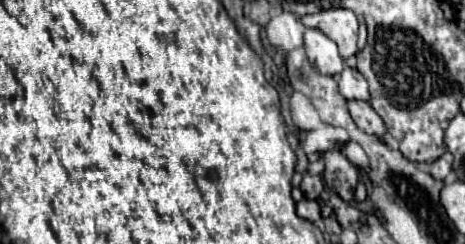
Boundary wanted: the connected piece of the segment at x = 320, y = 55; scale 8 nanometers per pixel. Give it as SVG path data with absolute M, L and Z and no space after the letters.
M306 29L304 35L304 49L308 61L322 73L322 75L336 75L344 69L344 61L338 55L338 47L332 39L328 39L318 29Z

